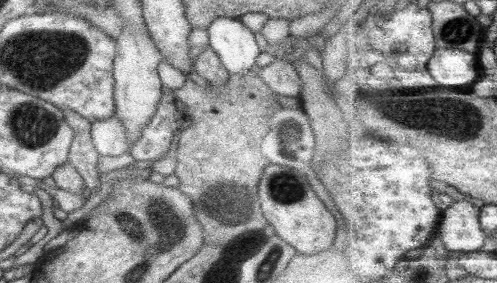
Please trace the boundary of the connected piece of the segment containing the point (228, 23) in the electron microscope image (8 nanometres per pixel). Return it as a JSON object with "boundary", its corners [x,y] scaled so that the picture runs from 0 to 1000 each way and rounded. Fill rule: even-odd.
{"boundary":[[[431,60],[414,110],[419,163],[439,194],[443,219],[461,261],[483,261],[513,237],[513,201],[521,194],[523,180],[517,170],[511,120],[479,64]]]}

